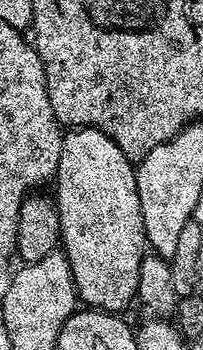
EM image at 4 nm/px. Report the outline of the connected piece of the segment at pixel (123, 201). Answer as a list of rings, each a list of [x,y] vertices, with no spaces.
[[[91,126],[74,128],[62,139],[60,164],[58,165],[58,172],[56,175],[56,183],[57,182],[58,194],[56,193],[56,201],[58,204],[58,215],[60,216],[60,228],[62,229],[60,246],[66,255],[68,264],[72,268],[72,280],[74,281],[75,288],[78,289],[79,299],[81,299],[87,307],[95,310],[122,312],[122,309],[124,309],[130,301],[131,303],[135,301],[138,293],[138,277],[140,276],[141,260],[148,250],[146,233],[144,232],[144,216],[140,212],[140,196],[138,195],[138,189],[136,188],[135,163],[128,156],[124,156],[124,152],[120,152],[118,145],[104,132],[100,132]]]

